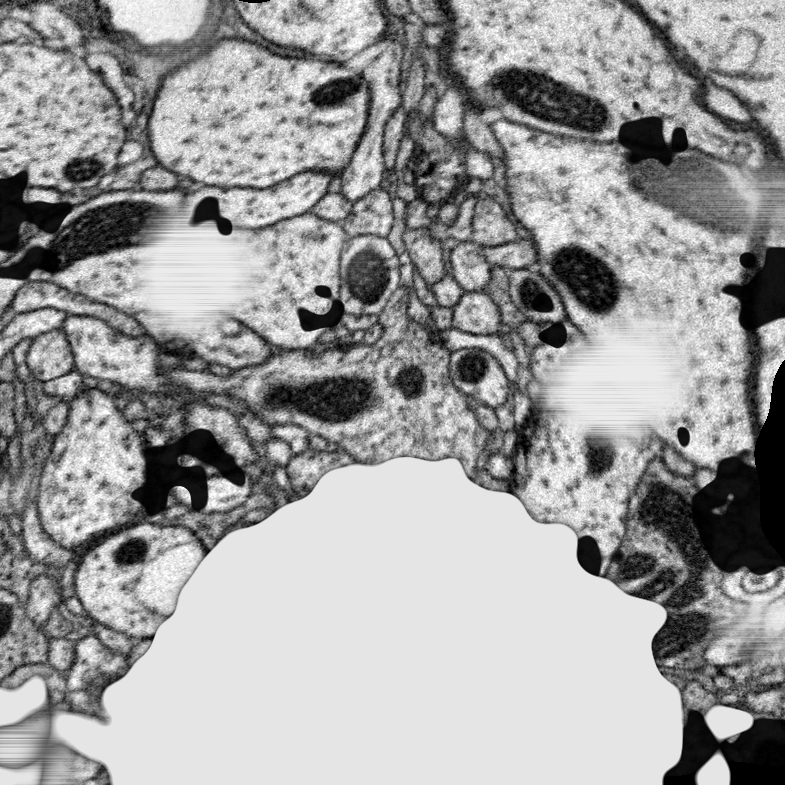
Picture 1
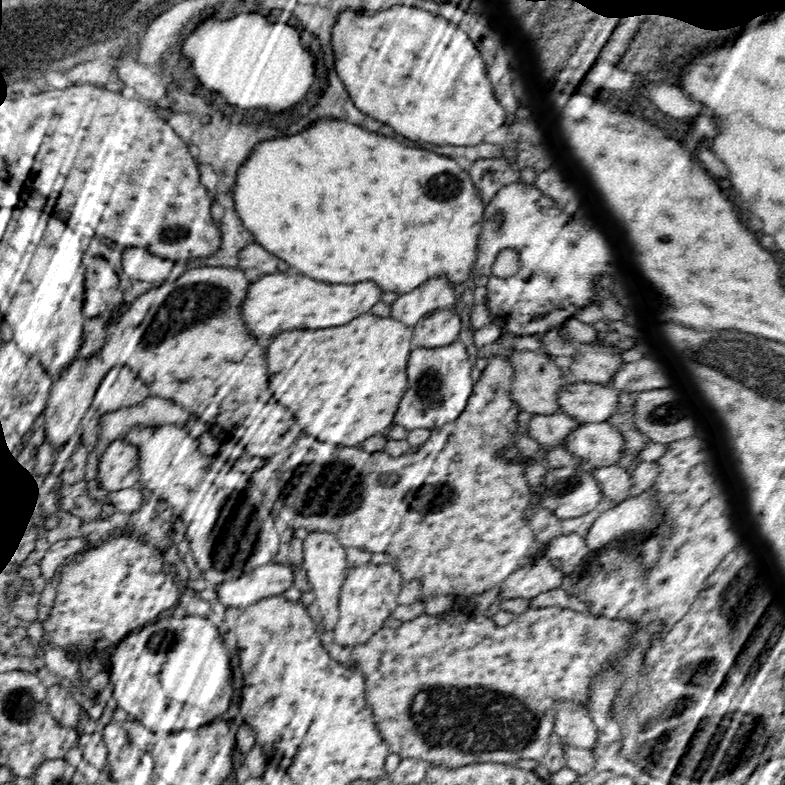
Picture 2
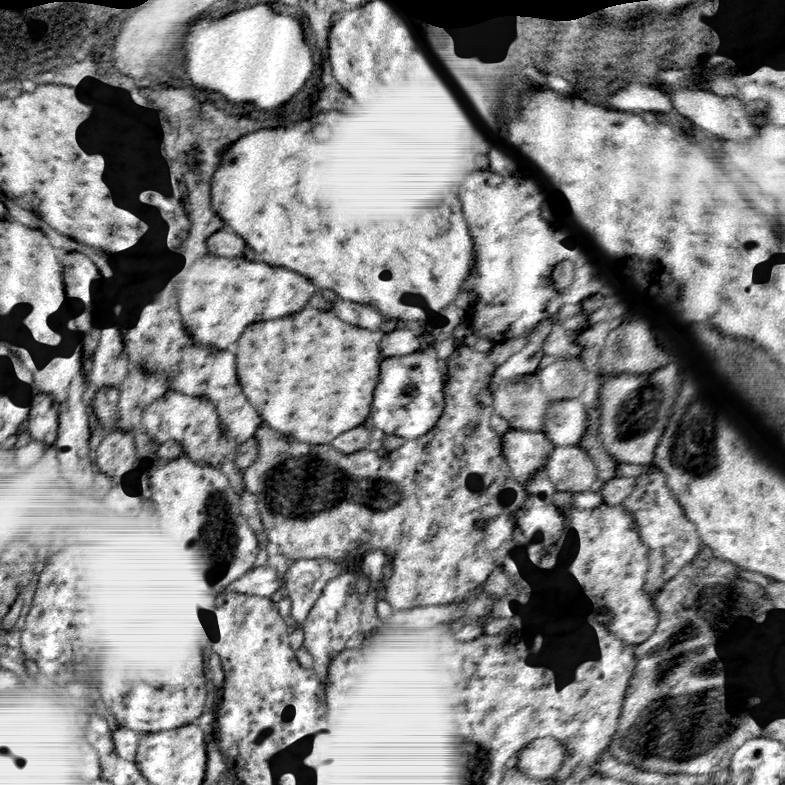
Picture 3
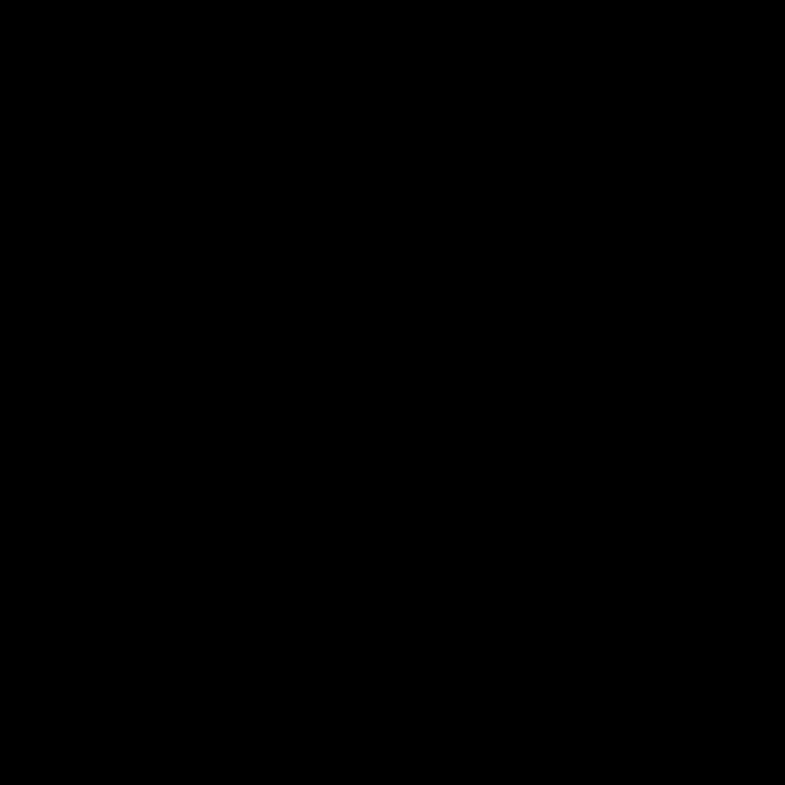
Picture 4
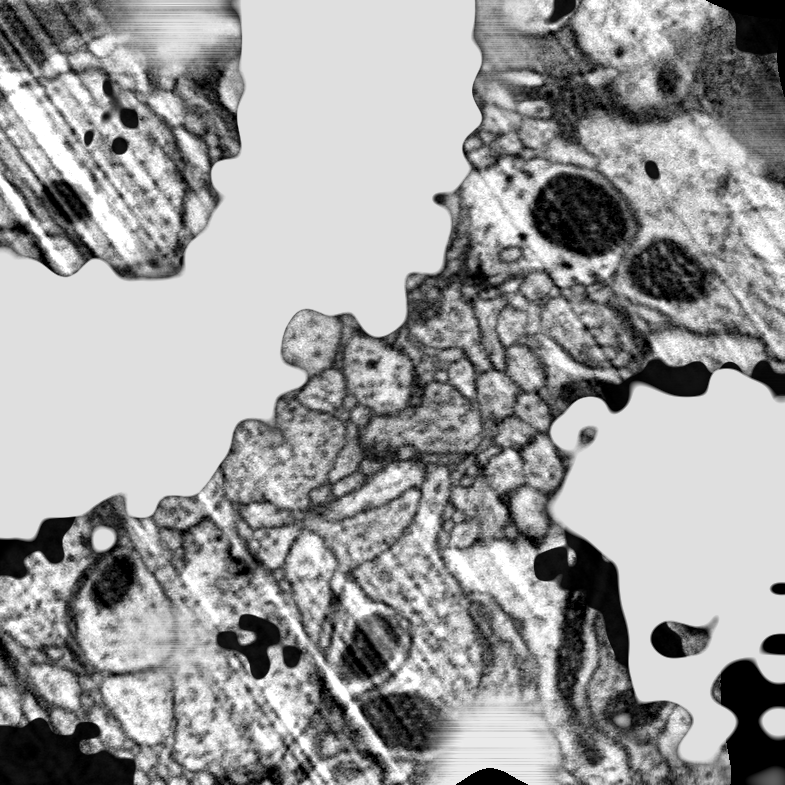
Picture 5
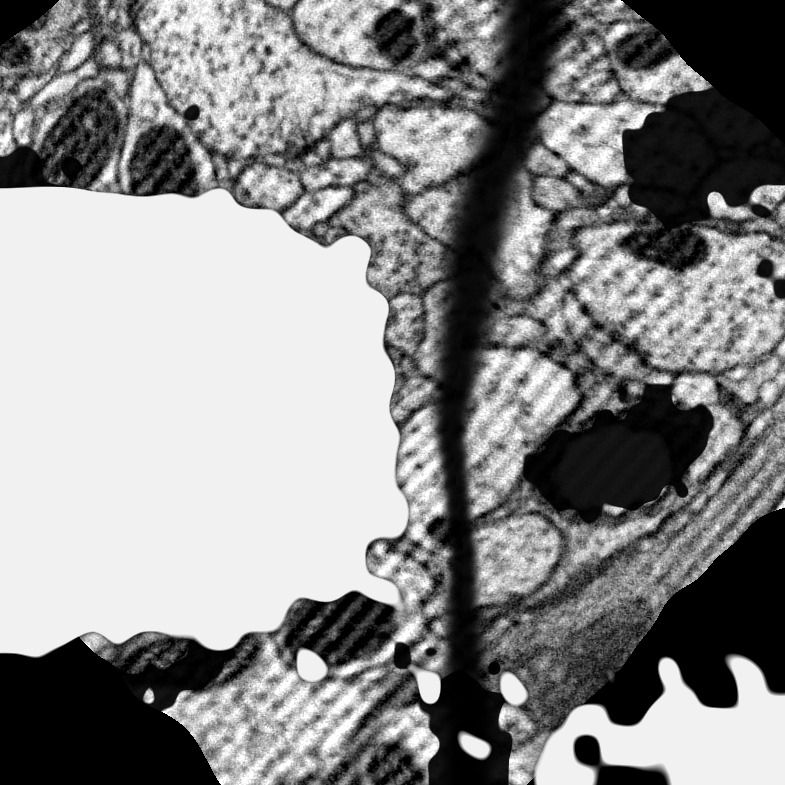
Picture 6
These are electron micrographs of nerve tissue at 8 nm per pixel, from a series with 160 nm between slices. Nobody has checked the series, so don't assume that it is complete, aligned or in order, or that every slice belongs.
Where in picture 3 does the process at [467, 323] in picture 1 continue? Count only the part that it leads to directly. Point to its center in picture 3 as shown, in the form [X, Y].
[572, 473]

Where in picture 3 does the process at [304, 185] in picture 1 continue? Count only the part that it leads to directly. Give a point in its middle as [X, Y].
[218, 301]

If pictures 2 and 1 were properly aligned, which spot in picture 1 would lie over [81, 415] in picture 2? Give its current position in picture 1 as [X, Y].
[17, 311]

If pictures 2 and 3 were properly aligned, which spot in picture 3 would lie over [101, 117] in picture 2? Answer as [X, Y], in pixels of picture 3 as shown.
[53, 114]

